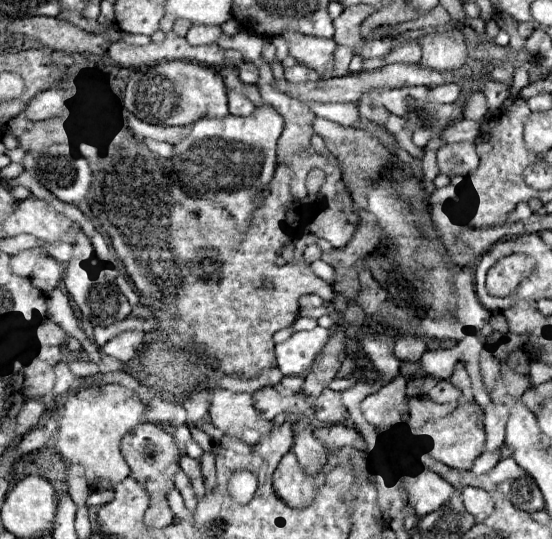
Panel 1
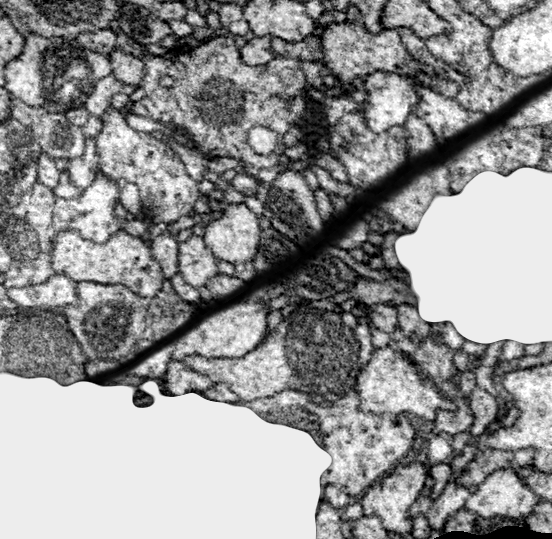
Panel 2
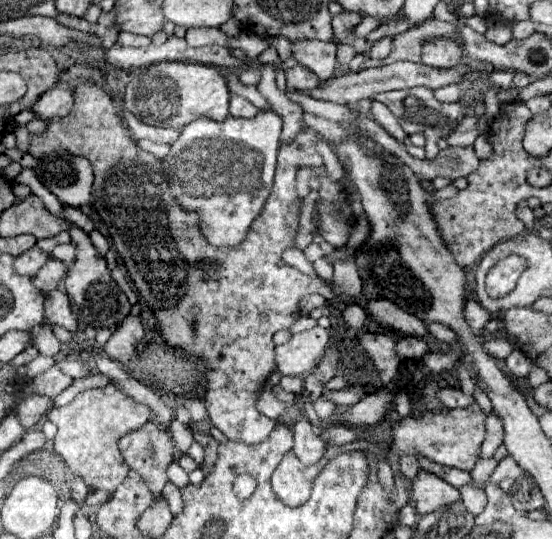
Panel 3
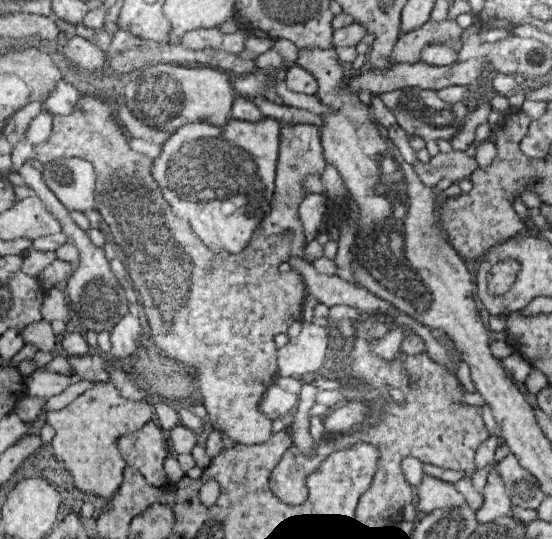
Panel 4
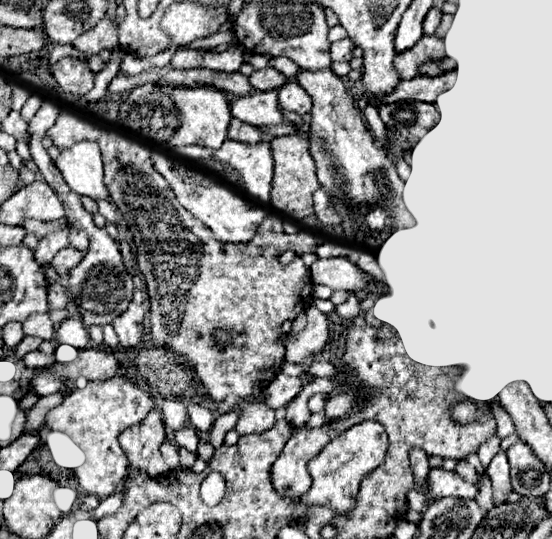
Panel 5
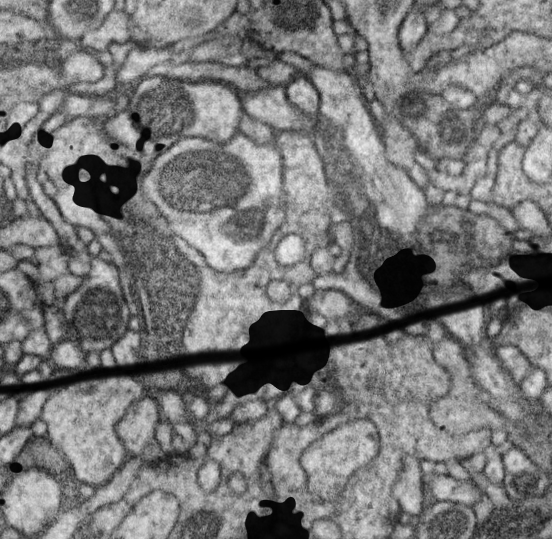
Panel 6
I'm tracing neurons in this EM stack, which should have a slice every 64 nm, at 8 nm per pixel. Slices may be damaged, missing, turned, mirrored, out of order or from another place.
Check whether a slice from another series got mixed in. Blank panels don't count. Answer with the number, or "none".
2

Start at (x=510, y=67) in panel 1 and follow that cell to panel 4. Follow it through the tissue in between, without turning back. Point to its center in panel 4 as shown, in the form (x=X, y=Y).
(x=505, y=85)

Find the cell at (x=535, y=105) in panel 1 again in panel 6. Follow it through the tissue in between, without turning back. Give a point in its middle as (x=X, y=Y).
(x=526, y=132)

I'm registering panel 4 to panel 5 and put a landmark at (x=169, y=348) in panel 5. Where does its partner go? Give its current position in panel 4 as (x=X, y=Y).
(x=164, y=360)

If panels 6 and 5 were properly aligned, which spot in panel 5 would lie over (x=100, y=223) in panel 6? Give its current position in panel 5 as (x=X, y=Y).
(x=105, y=195)

